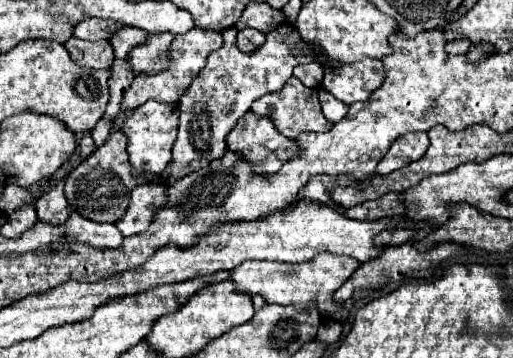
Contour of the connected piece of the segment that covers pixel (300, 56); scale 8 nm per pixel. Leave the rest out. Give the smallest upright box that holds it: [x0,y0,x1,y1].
[160,24,324,184]

